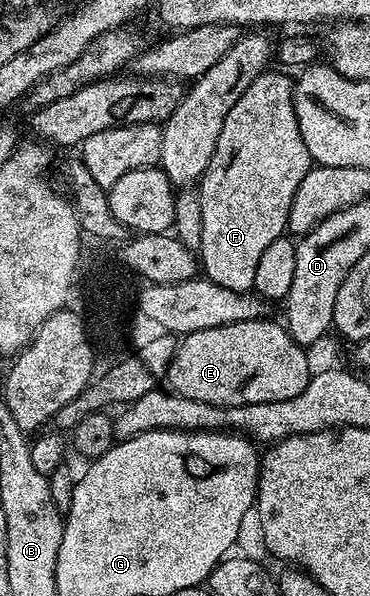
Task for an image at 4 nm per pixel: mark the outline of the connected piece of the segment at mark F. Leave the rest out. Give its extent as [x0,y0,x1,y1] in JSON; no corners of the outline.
[199,71,315,293]

